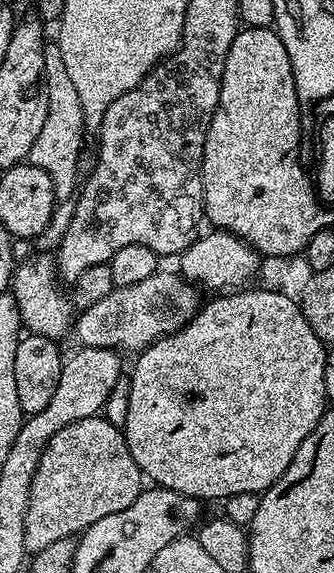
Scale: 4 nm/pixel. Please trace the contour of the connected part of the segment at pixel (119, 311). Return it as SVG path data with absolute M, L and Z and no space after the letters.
M165 268L158 269L156 274L147 276L147 280L141 281L140 284L116 287L110 294L103 296L103 300L98 300L96 304L91 304L91 308L82 310L76 315L75 330L77 326L78 343L81 346L107 348L118 352L126 352L125 350L143 351L156 338L162 338L168 334L174 334L177 330L182 330L196 316L199 301L197 302L197 294L192 288L194 289L186 279L181 277L180 273L173 271L172 274Z

